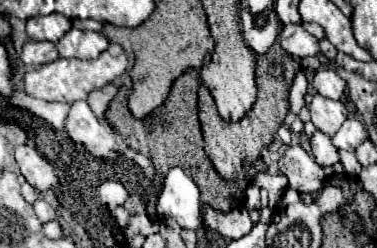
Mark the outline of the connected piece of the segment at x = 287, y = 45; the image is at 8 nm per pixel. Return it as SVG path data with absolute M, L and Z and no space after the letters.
M300 23L284 25L280 33L280 45L284 51L292 53L294 57L308 57L318 55L318 39L302 29Z

